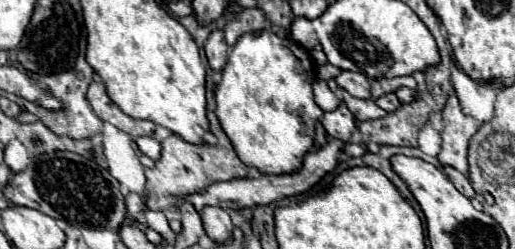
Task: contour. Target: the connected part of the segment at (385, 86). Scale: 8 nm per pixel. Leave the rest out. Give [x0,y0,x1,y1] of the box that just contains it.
[372,75,416,99]

